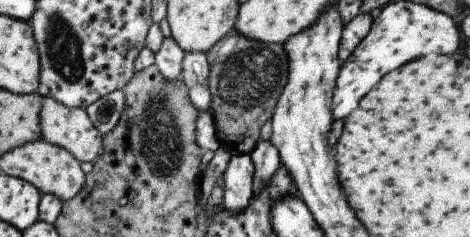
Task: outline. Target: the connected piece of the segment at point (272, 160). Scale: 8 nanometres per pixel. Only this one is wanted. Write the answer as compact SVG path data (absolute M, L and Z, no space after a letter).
M259 139L248 152L254 165L252 193L256 196L267 180L274 176L280 159L277 148L269 140Z

